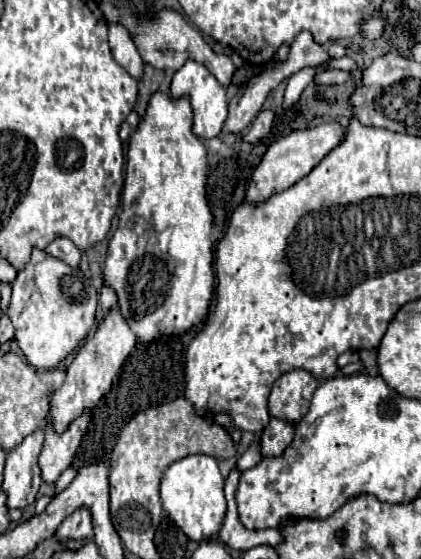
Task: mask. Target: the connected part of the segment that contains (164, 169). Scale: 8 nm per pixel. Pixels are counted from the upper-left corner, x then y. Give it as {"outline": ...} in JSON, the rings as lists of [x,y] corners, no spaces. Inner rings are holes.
{"outline":[[[156,92],[150,98],[140,126],[130,136],[122,208],[102,270],[104,284],[118,296],[122,318],[136,334],[138,344],[148,344],[160,336],[180,336],[190,332],[202,322],[212,304],[214,270],[210,240],[212,214],[206,200],[206,150],[200,138],[192,134],[192,108],[186,98],[172,100],[162,92]],[[158,238],[170,238],[168,246],[160,246]]]}

